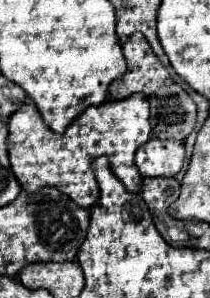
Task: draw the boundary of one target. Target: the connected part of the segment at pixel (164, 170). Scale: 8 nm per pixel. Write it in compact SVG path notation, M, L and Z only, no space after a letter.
M152 139L136 153L136 167L142 177L176 177L184 165L184 145L178 141Z

